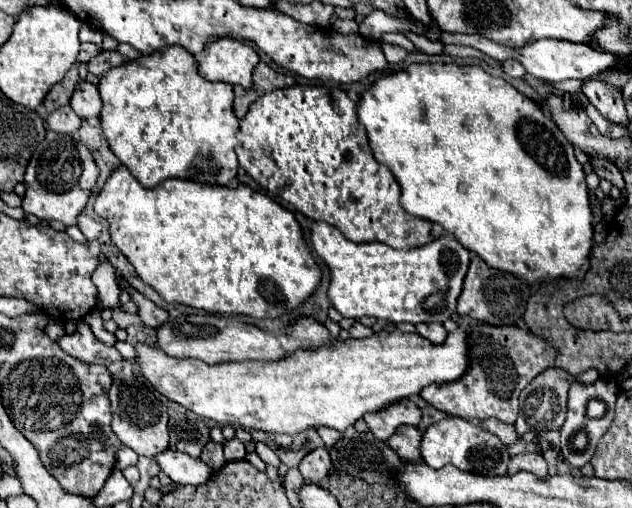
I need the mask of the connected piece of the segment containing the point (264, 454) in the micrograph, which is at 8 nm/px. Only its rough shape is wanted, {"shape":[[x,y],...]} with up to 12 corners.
{"shape":[[256,442],[256,454],[270,466],[280,466],[280,458],[264,442]]}

